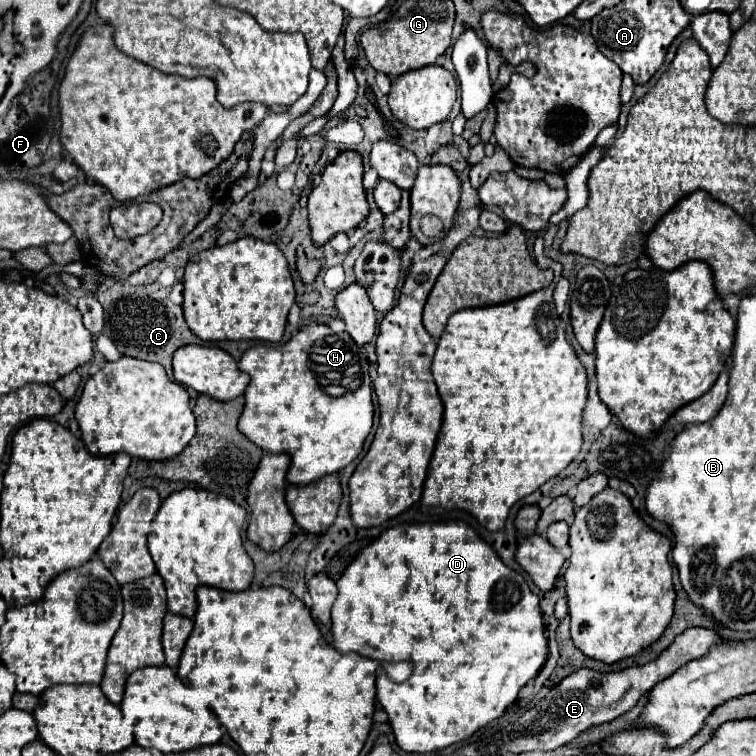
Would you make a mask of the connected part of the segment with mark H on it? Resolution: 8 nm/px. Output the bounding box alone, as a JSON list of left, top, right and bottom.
[238,323,374,485]

